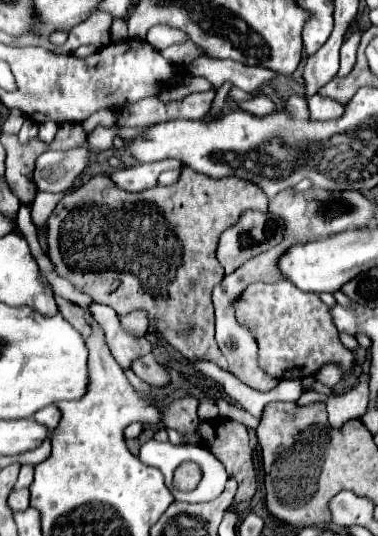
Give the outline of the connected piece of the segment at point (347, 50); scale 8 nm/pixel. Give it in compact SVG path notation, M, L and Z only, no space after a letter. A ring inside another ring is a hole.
M352 33L352 35L342 43L342 49L340 49L340 71L338 71L340 77L348 75L350 69L354 67L354 61L356 61L356 47L358 47L360 35L362 35L362 33Z

